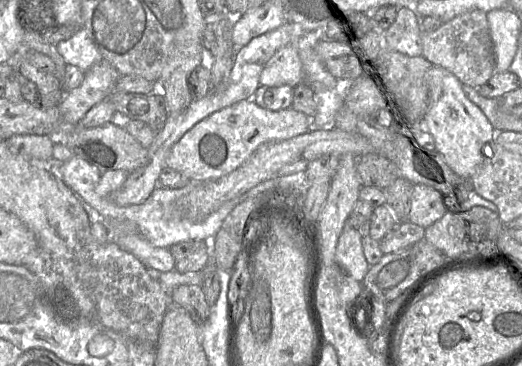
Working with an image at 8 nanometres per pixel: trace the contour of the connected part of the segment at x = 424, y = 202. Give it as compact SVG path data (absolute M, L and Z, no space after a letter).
M412 185L409 195L408 221L426 228L443 216L443 203L437 195Z

